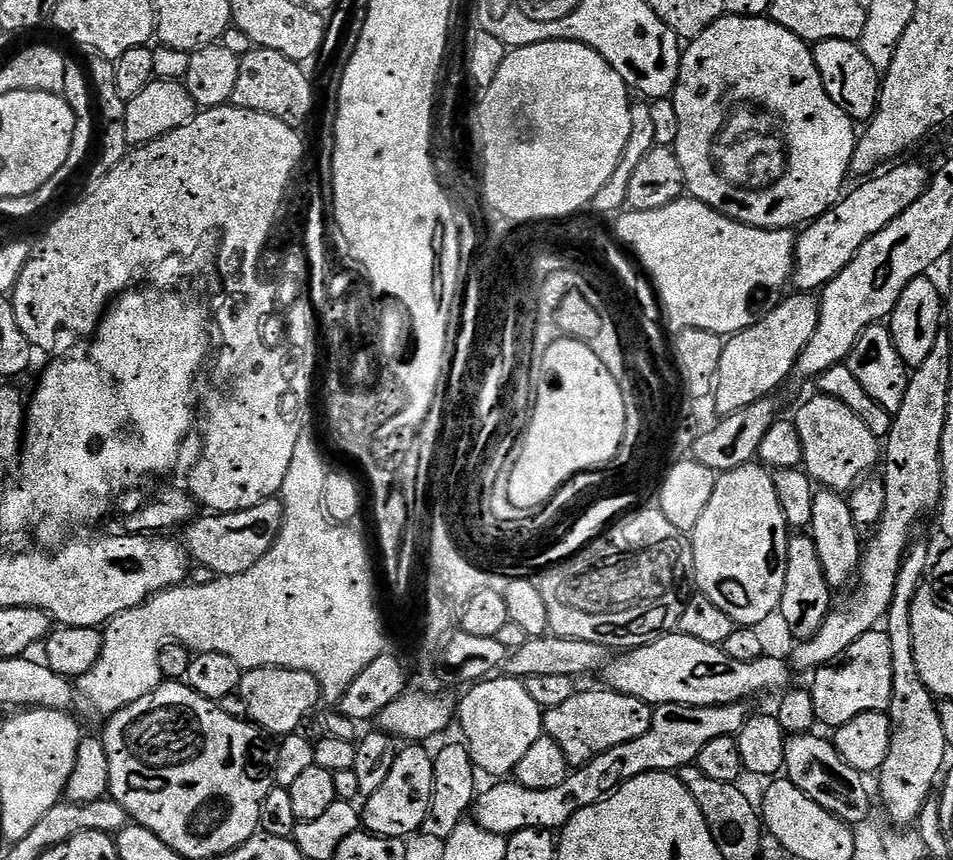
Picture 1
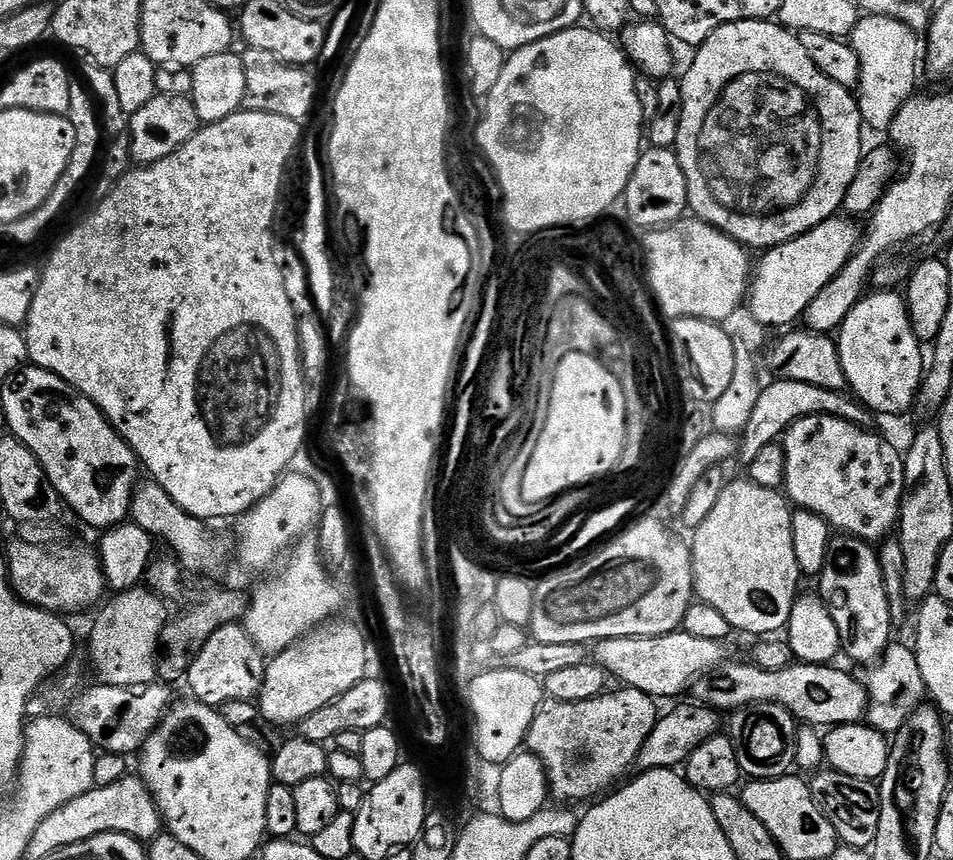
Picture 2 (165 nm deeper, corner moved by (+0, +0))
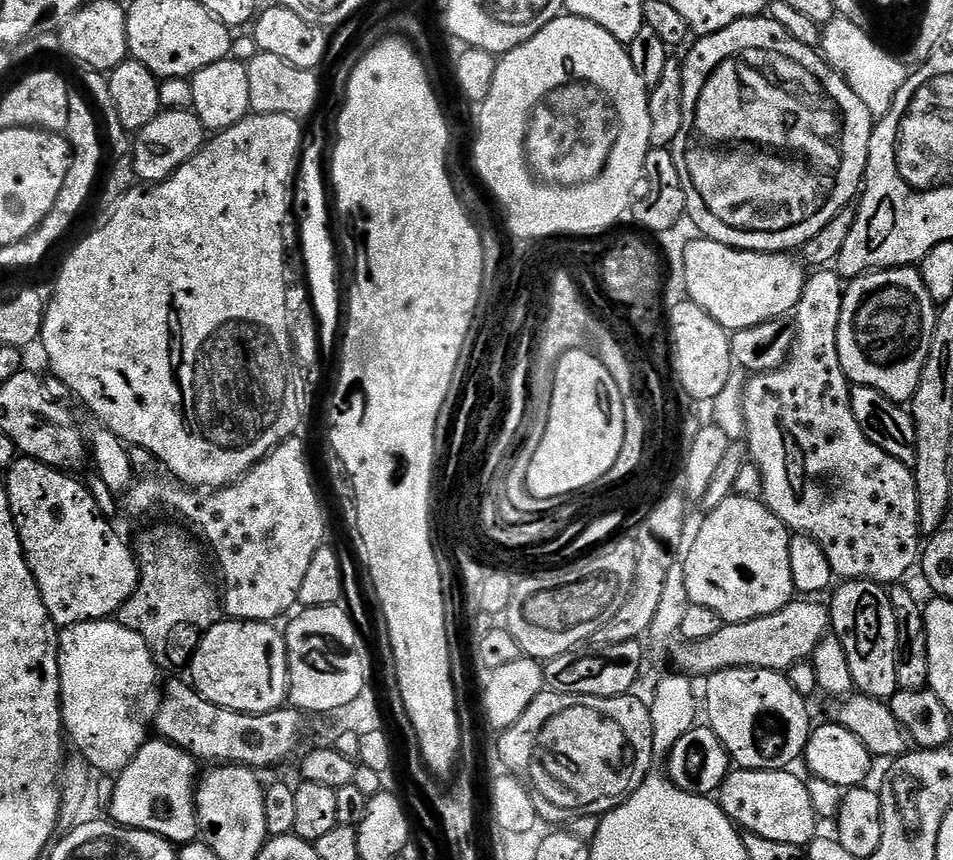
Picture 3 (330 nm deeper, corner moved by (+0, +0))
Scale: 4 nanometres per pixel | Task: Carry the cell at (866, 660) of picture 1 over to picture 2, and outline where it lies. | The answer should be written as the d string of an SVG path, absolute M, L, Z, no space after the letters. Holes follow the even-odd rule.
M889 643L884 655L875 661L862 676L866 697L866 723L885 734L895 734L910 718L915 708L921 707L926 700L926 689L922 670L918 670L918 658L911 647L904 644Z

